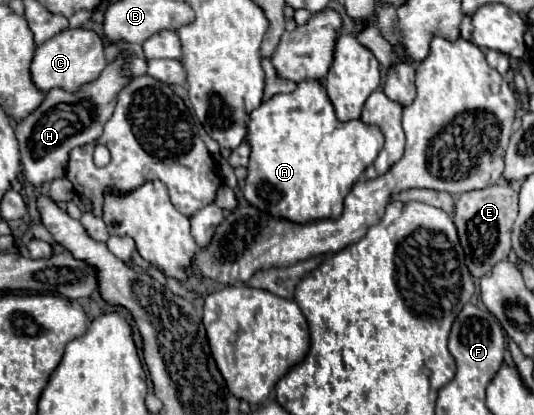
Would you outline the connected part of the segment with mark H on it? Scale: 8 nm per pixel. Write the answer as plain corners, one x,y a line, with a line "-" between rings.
120,50
116,60
110,62
94,82
80,86
76,92
64,92
62,88
52,88
46,94
46,100
26,120
16,124
16,140
18,140
18,146
20,146
20,158
22,158
26,180
32,186
38,186
38,184
44,184
44,182
52,182
54,178
62,178
64,170
66,170
66,162
68,162
68,152
76,146
84,146
84,144
100,138
104,124
108,122
108,118
114,112
116,96
120,94
120,90
128,84
128,80
132,80
132,76
144,76
144,74
146,74
146,58
138,58
128,50

